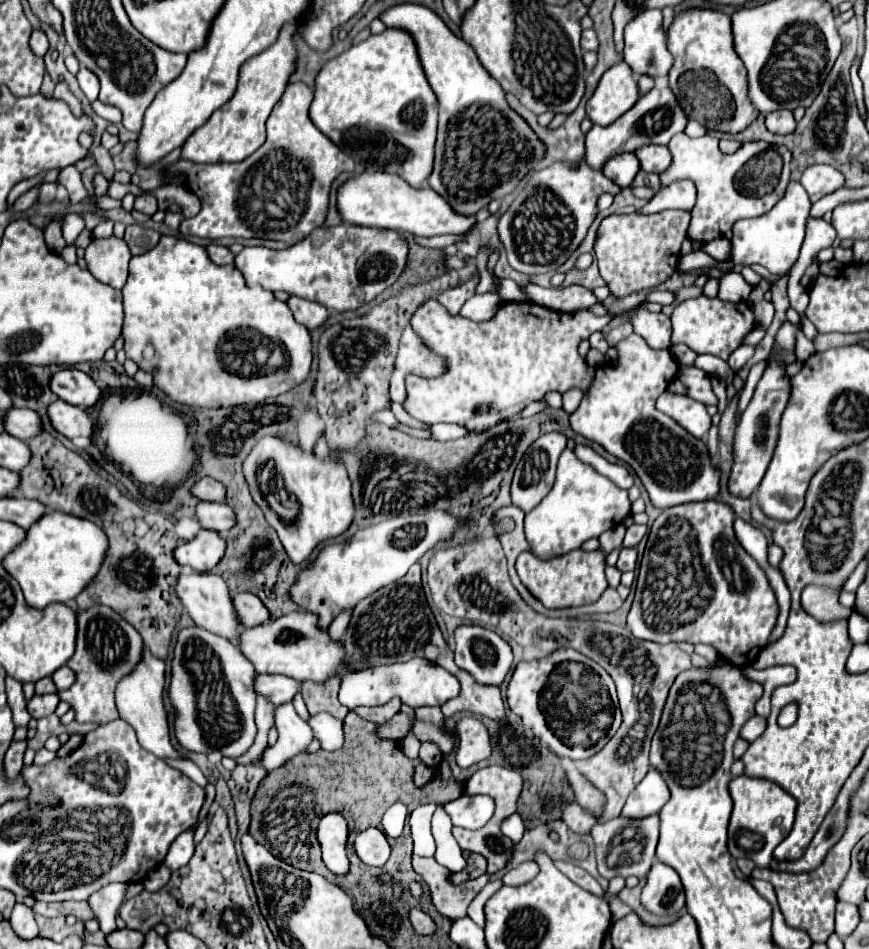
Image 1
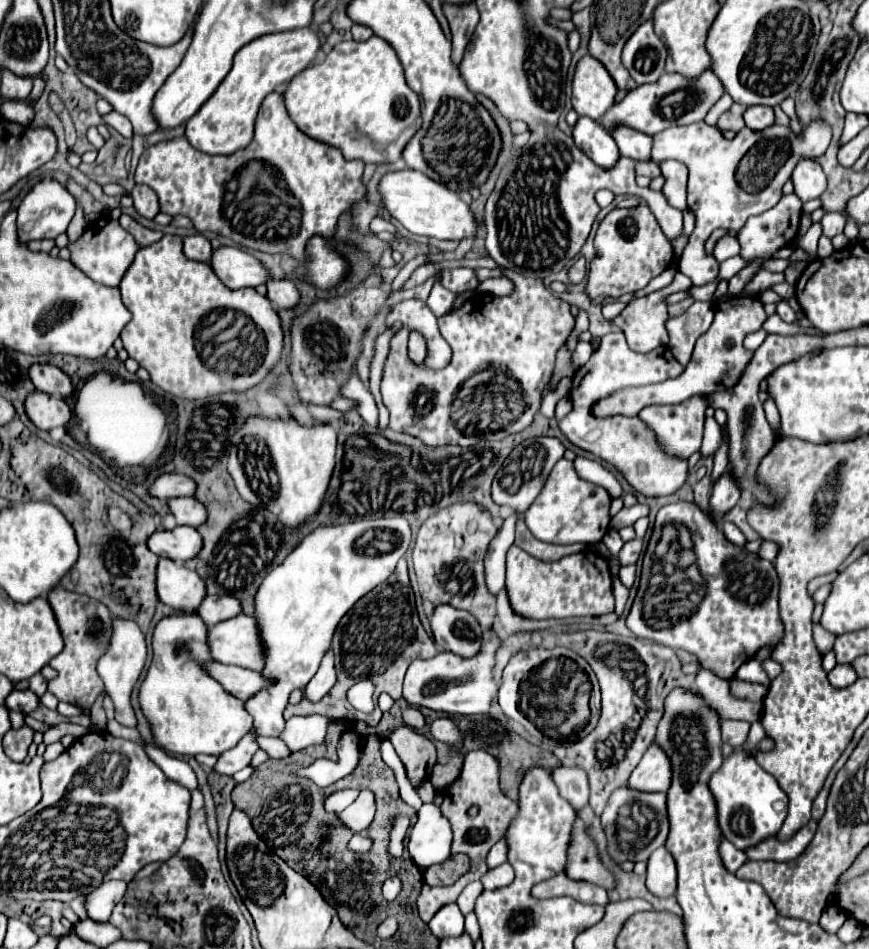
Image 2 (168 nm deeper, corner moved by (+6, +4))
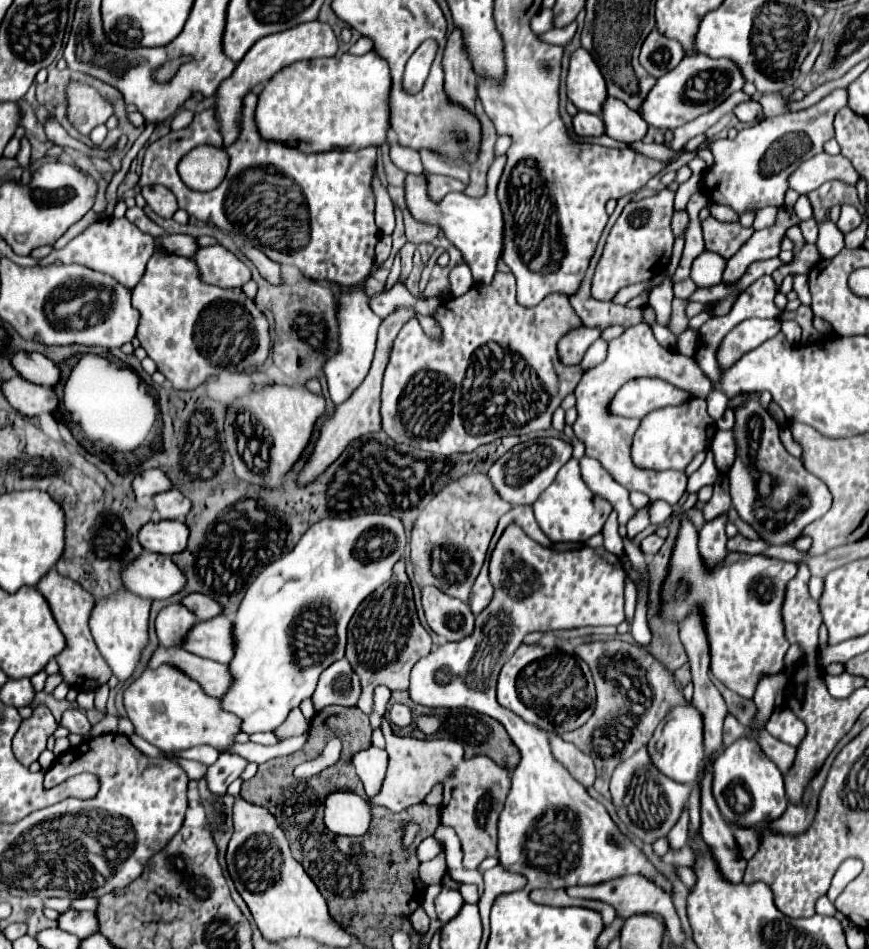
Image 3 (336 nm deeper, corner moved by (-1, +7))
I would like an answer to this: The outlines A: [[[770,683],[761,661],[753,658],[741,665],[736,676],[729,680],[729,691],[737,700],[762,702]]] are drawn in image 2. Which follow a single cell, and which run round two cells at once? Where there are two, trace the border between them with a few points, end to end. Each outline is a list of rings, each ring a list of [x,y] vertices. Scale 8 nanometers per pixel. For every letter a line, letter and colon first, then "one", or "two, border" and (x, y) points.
A: two, border (736, 676), (752, 682), (768, 686)

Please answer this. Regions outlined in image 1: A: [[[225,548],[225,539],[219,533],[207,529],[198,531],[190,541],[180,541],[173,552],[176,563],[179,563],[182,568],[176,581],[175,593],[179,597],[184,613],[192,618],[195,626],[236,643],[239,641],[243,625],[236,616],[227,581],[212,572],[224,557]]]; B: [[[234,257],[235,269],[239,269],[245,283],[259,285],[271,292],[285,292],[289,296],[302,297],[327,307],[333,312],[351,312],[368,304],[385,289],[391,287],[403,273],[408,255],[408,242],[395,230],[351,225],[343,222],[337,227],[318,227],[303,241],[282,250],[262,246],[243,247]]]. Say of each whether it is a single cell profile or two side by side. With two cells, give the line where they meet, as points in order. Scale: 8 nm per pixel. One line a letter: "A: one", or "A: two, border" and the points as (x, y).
A: two, border (182, 569), (197, 571), (211, 571)
B: one

